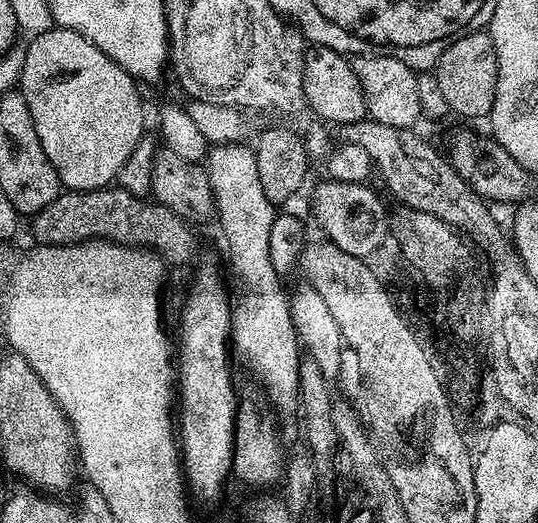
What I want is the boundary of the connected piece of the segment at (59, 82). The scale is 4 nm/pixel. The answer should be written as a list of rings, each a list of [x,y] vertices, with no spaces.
[[[54,25],[50,31],[33,36],[29,40],[30,44],[25,44],[25,55],[23,57],[23,67],[20,80],[20,90],[24,101],[28,101],[28,113],[32,113],[32,125],[36,129],[36,137],[40,137],[40,145],[44,149],[44,157],[52,161],[52,169],[56,169],[58,179],[62,182],[63,188],[69,191],[90,191],[100,190],[111,186],[117,180],[120,169],[128,157],[132,157],[132,149],[144,138],[142,131],[142,119],[144,120],[144,99],[138,96],[139,84],[125,71],[112,57],[108,57],[92,41],[88,41],[80,33],[76,33],[67,27]]]

